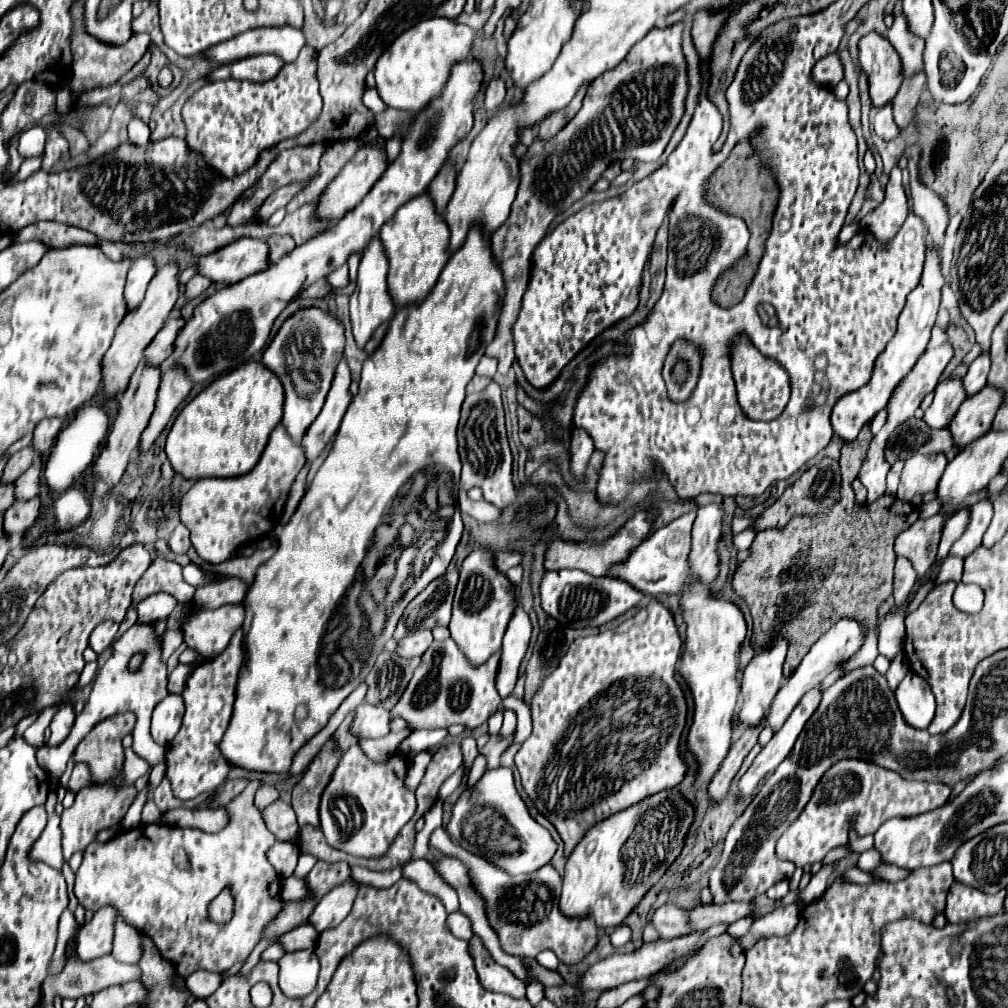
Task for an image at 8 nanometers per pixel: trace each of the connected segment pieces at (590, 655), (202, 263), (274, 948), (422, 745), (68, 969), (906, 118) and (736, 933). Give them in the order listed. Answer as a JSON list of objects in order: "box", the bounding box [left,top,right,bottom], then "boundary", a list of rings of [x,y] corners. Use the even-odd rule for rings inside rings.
[{"box":[515,603,687,857],"boundary":[[[649,603],[617,629],[575,639],[569,653],[559,661],[559,667],[535,693],[531,701],[533,733],[517,751],[515,765],[521,773],[525,793],[533,799],[539,813],[559,831],[565,843],[565,857],[573,853],[577,841],[597,821],[681,783],[685,763],[677,745],[685,727],[687,705],[675,681],[679,651],[681,639],[671,611],[661,603]]]},{"box":[197,237,269,283],"boundary":[[[241,237],[233,243],[197,257],[197,271],[211,281],[221,283],[237,283],[253,273],[259,273],[269,267],[269,249],[265,241]]]},{"box":[261,943,285,961],"boundary":[[[273,943],[273,945],[269,945],[269,947],[261,953],[261,961],[279,961],[283,955],[285,955],[285,951],[281,949],[281,945]]]},{"box":[397,729,449,759],"boundary":[[[417,729],[417,731],[413,731],[407,739],[403,739],[401,743],[399,743],[399,747],[397,747],[397,755],[399,757],[409,757],[409,759],[413,759],[417,753],[421,753],[423,749],[427,751],[427,749],[433,749],[433,747],[437,747],[439,743],[443,743],[445,739],[447,739],[447,735],[449,735],[449,731],[447,729],[425,729],[425,731],[421,731],[421,729]]]},{"box":[41,955,141,1005],"boundary":[[[105,955],[105,957],[101,957],[101,959],[93,959],[93,961],[87,961],[87,963],[83,963],[83,961],[79,961],[79,959],[69,959],[61,973],[49,975],[49,977],[45,979],[41,1001],[43,1001],[45,1005],[53,1005],[53,999],[55,999],[55,997],[61,997],[61,999],[65,999],[65,997],[79,999],[81,995],[93,995],[93,993],[97,993],[97,991],[103,989],[103,987],[137,979],[137,973],[141,973],[141,971],[139,971],[135,965],[123,965],[123,963],[115,961],[113,955]]]},{"box":[893,72,926,129],"boundary":[[[925,72],[905,78],[893,100],[893,117],[900,129],[906,128],[914,119],[921,95],[921,86],[926,82]]]},{"box":[729,917,753,937],"boundary":[[[745,917],[745,919],[735,921],[733,925],[729,925],[729,933],[733,933],[733,937],[741,937],[741,935],[745,935],[751,929],[751,925],[753,925],[753,919]]]}]

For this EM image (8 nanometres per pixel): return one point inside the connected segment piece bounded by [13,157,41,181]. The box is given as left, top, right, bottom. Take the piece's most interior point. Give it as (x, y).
(29, 166)

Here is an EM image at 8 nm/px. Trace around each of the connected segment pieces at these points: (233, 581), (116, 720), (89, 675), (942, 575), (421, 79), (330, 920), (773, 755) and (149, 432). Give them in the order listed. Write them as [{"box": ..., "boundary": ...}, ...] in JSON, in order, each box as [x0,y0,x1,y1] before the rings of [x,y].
[{"box":[193,577,247,609],"boundary":[[[229,577],[219,583],[197,587],[193,605],[195,609],[217,609],[225,603],[241,603],[245,597],[245,591],[247,591],[245,581],[237,577]]]},{"box":[75,715,135,783],"boundary":[[[113,715],[99,721],[75,751],[75,763],[85,761],[91,767],[95,783],[113,783],[123,763],[123,737],[133,731],[135,715]]]},{"box":[75,660,98,691],"boundary":[[[97,660],[86,663],[75,688],[81,691],[88,683],[92,682],[98,671]]]},{"box":[937,557,963,583],"boundary":[[[947,557],[943,565],[941,565],[941,569],[939,569],[937,583],[943,583],[943,581],[959,581],[962,577],[963,565],[963,559]]]},{"box":[375,17,481,111],"boundary":[[[431,17],[429,21],[421,21],[413,29],[407,29],[401,37],[397,37],[397,41],[393,41],[393,45],[379,57],[375,65],[379,97],[387,107],[407,111],[425,109],[433,97],[441,95],[453,65],[465,61],[473,41],[479,35],[481,31],[447,17]]]},{"box":[309,882,357,931],"boundary":[[[347,882],[336,887],[317,904],[315,911],[309,917],[309,923],[317,931],[339,925],[351,911],[356,896],[357,887],[354,882]]]},{"box":[735,687,821,799],"boundary":[[[813,687],[809,693],[805,693],[805,697],[799,701],[799,705],[793,709],[793,713],[789,715],[789,719],[785,721],[785,725],[773,735],[773,739],[761,749],[761,753],[755,757],[753,765],[747,769],[747,773],[737,781],[735,789],[739,793],[739,799],[747,799],[753,795],[753,791],[757,789],[759,781],[765,779],[765,775],[769,775],[771,771],[777,769],[777,765],[791,753],[799,733],[803,731],[807,719],[813,715],[813,711],[817,709],[821,701],[821,693],[819,687]]]},{"box":[139,371,191,453],"boundary":[[[179,371],[165,373],[165,379],[161,381],[161,387],[157,393],[155,411],[151,415],[149,425],[145,427],[145,433],[141,435],[141,445],[139,445],[141,453],[147,453],[153,447],[153,443],[165,429],[167,421],[171,419],[173,411],[189,395],[189,391],[191,391],[191,381],[183,373],[179,373]]]}]

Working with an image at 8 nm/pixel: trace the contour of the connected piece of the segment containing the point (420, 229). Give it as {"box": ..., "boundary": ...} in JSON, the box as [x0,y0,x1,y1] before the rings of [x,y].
{"box":[379,193,449,311],"boundary":[[[423,193],[407,201],[403,207],[399,207],[399,211],[381,227],[379,239],[389,261],[387,287],[395,303],[395,311],[421,303],[437,283],[437,277],[449,259],[447,255],[449,229],[443,217],[441,215],[437,217],[435,205],[429,199],[429,195]]]}

